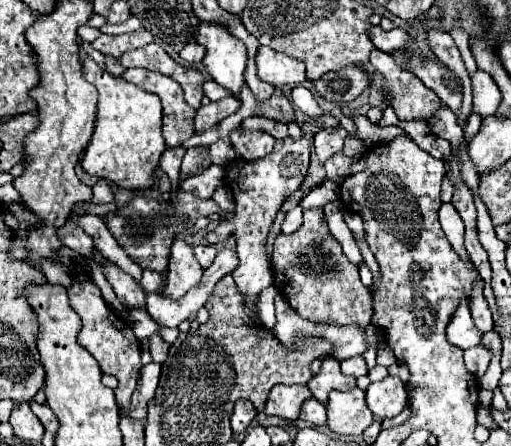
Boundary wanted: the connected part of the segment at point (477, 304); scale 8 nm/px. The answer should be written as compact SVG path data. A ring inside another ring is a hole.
M479 276L479 280L475 282L473 286L473 292L469 296L469 308L471 308L471 316L473 316L473 322L475 326L481 330L481 332L489 332L493 330L493 318L491 318L491 310L489 310L489 304L483 296L483 278Z

